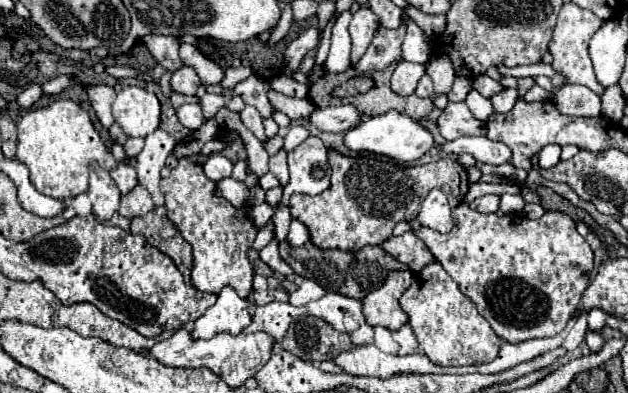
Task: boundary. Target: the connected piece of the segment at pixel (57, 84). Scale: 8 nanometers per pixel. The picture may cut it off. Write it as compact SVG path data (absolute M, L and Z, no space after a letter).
M56 76L44 84L40 84L44 94L60 94L64 88L68 88L70 84L76 84L76 80L72 80L70 76Z

